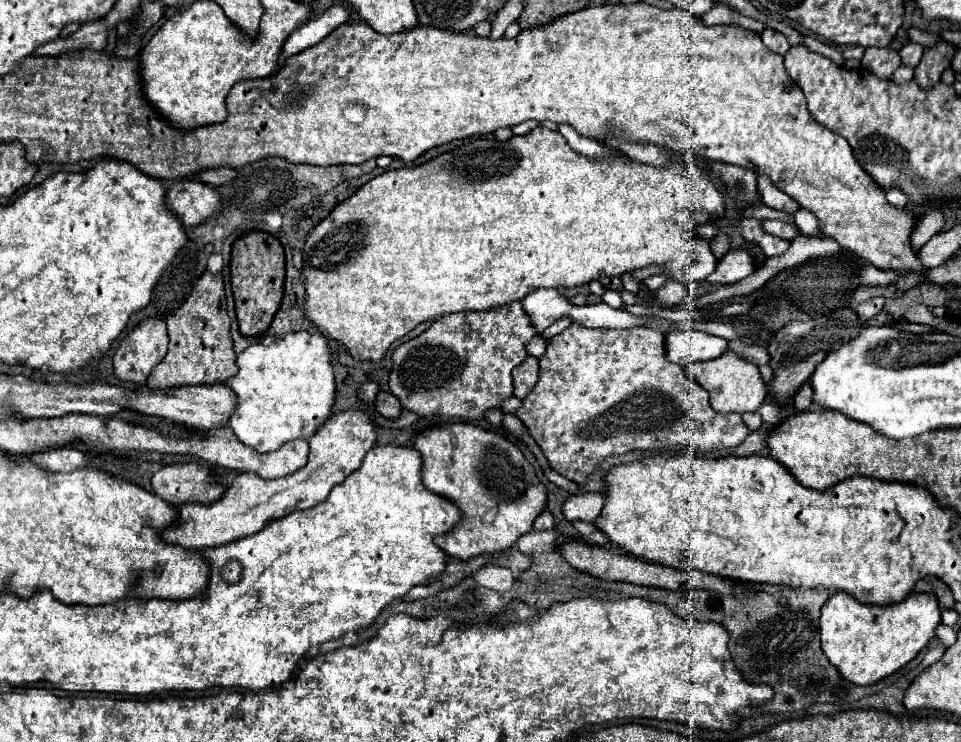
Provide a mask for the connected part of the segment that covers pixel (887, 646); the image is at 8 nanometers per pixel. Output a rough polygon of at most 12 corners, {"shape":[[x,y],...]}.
{"shape":[[837,591],[821,649],[843,679],[873,685],[935,637],[933,595],[867,605]]}

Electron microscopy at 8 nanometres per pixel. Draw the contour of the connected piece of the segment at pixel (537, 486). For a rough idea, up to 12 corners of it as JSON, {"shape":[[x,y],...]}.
{"shape":[[471,423],[417,433],[423,485],[461,511],[435,543],[467,561],[533,529],[545,487]]}

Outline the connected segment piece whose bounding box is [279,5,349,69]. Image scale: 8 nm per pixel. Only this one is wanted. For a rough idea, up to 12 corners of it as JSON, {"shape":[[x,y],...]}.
{"shape":[[333,5],[301,25],[279,55],[285,59],[317,45],[349,19],[349,11]]}

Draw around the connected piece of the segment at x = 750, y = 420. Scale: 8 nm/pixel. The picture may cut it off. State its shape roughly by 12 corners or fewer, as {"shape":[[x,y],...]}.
{"shape":[[759,411],[743,413],[749,431],[757,431],[763,425]]}

